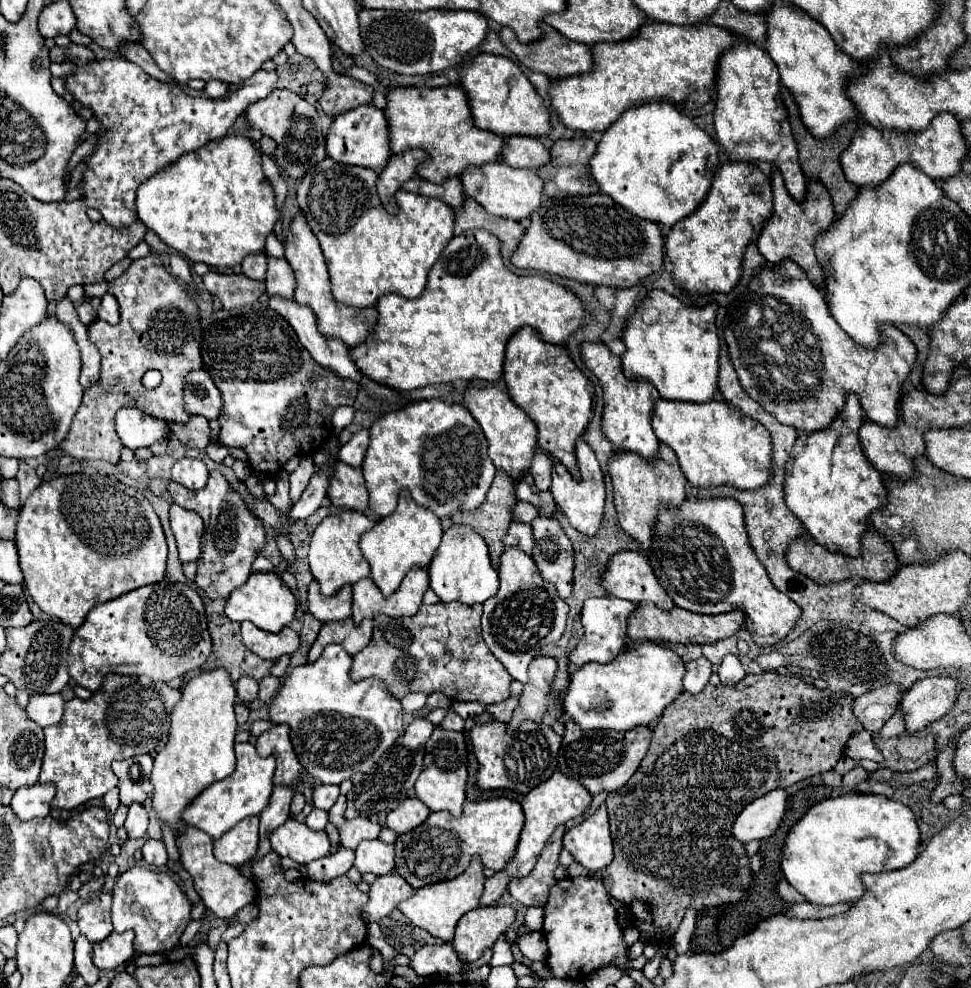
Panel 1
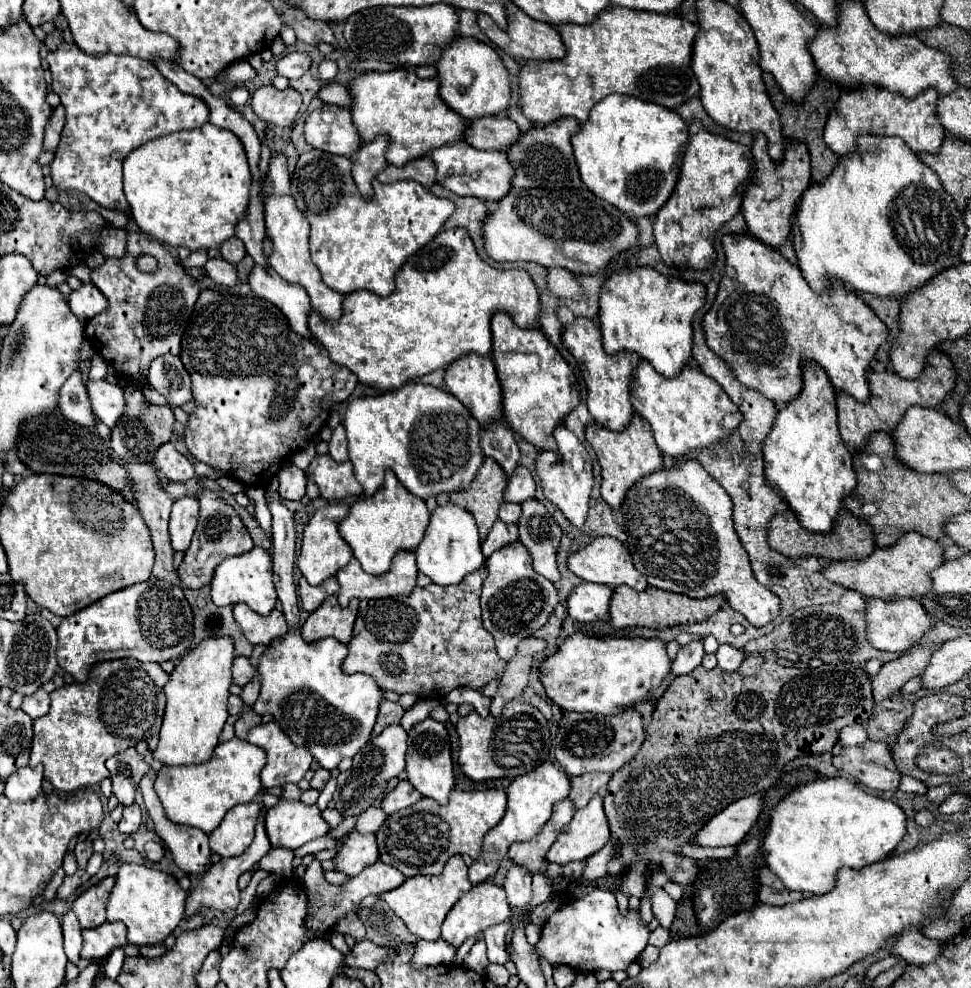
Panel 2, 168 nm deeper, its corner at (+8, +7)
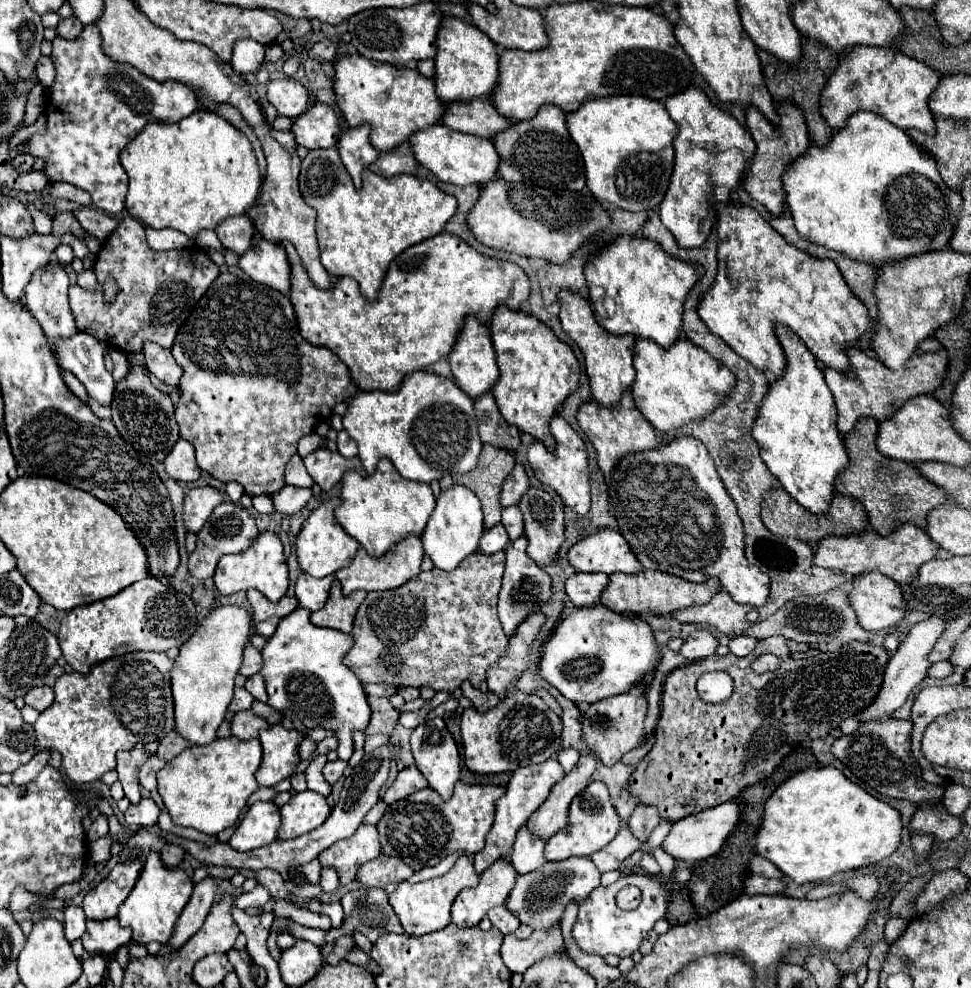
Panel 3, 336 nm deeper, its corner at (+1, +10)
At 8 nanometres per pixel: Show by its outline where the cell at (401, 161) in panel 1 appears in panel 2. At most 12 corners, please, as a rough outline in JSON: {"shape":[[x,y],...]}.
{"shape":[[389,138],[367,142],[353,156],[353,178],[373,198],[373,178],[387,164]]}

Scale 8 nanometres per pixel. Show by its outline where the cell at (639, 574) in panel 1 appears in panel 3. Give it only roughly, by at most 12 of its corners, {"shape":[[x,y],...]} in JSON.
{"shape":[[614,529],[568,549],[584,573],[640,573],[640,561]]}

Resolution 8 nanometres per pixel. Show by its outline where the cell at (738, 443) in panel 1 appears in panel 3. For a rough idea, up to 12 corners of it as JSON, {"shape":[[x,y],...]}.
{"shape":[[636,339],[632,397],[658,431],[704,419],[732,371],[678,339]]}

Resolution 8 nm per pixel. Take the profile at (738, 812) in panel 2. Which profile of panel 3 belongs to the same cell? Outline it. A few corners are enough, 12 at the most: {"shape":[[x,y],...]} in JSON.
{"shape":[[732,801],[686,815],[662,849],[676,861],[720,851],[740,807]]}

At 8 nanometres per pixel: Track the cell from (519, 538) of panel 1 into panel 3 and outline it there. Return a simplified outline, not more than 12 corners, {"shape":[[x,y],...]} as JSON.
{"shape":[[502,523],[484,529],[478,551],[496,553],[508,545]]}

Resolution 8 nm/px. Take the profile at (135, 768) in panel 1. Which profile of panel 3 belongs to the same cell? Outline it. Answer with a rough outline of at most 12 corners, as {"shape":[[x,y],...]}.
{"shape":[[142,743],[118,753],[118,775],[130,803],[140,801],[138,769],[148,759]]}

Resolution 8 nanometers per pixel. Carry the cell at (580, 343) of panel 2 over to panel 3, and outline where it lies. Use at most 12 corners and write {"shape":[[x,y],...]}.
{"shape":[[558,293],[562,329],[584,353],[592,397],[614,405],[634,381],[632,335],[608,335],[590,303]]}

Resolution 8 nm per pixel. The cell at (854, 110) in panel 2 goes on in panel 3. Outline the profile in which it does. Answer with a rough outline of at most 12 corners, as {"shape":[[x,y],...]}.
{"shape":[[848,47],[820,93],[842,129],[876,111],[934,133],[940,73],[888,47]]}

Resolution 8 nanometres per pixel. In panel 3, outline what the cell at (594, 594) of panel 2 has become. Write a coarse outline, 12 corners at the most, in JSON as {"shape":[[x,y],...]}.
{"shape":[[574,573],[566,595],[576,607],[596,605],[606,573]]}

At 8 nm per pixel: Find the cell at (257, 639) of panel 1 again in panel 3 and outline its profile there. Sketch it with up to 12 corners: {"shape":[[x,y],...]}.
{"shape":[[248,589],[256,633],[272,637],[280,619],[298,607],[296,597],[272,603]]}

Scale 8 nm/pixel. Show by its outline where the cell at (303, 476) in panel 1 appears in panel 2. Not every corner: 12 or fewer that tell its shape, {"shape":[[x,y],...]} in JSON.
{"shape":[[295,464],[277,472],[279,496],[301,500],[307,476]]}

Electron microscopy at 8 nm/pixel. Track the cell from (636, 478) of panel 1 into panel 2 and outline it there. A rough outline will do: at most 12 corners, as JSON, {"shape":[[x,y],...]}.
{"shape":[[651,426],[585,430],[601,464],[603,500],[619,510],[625,494],[663,470]]}

